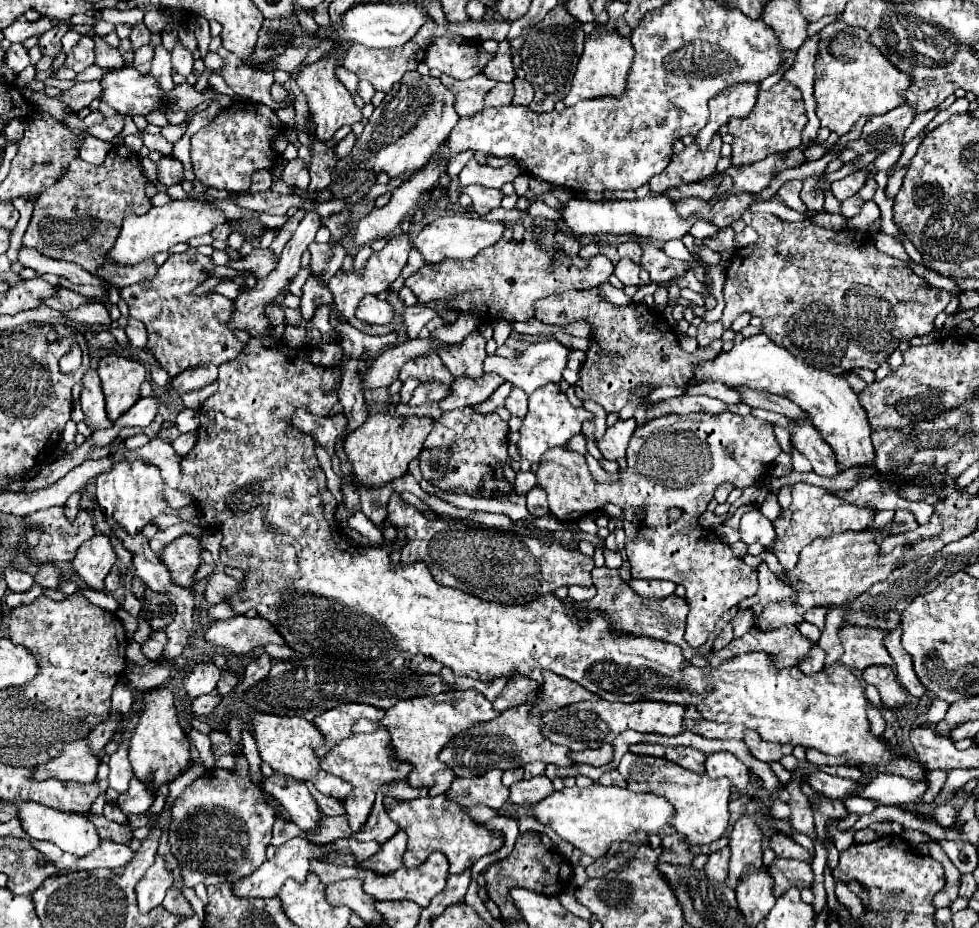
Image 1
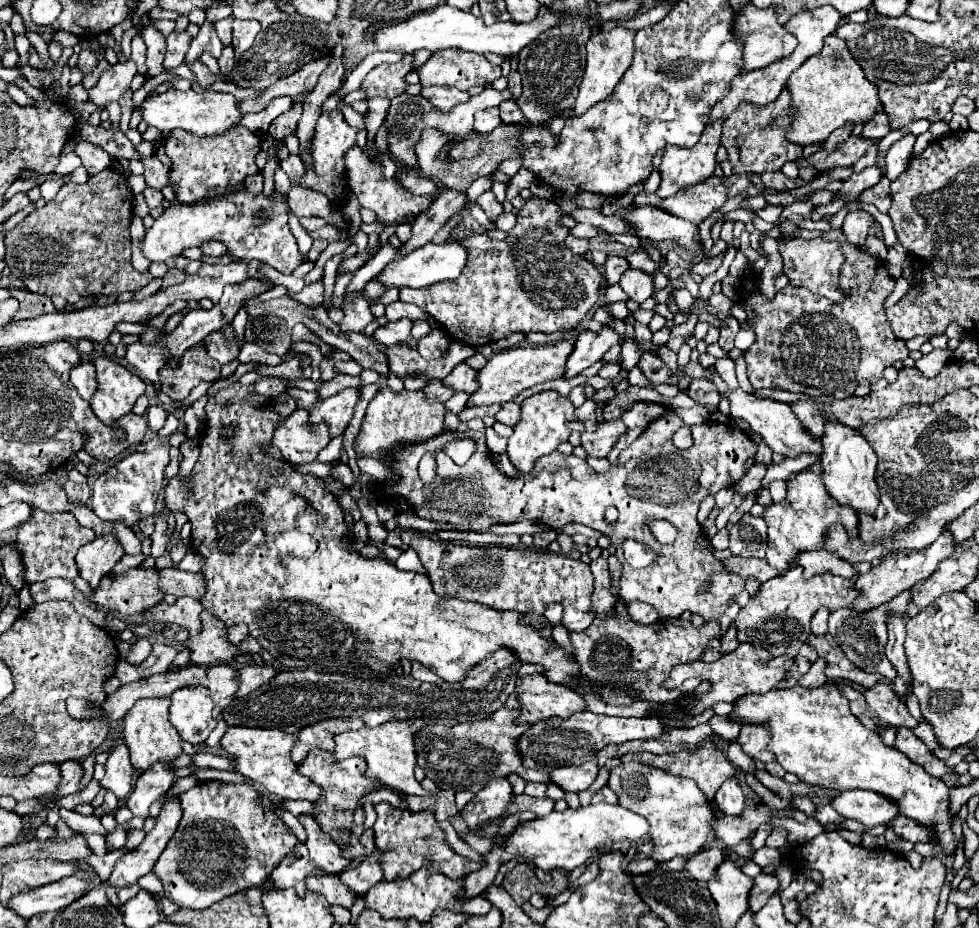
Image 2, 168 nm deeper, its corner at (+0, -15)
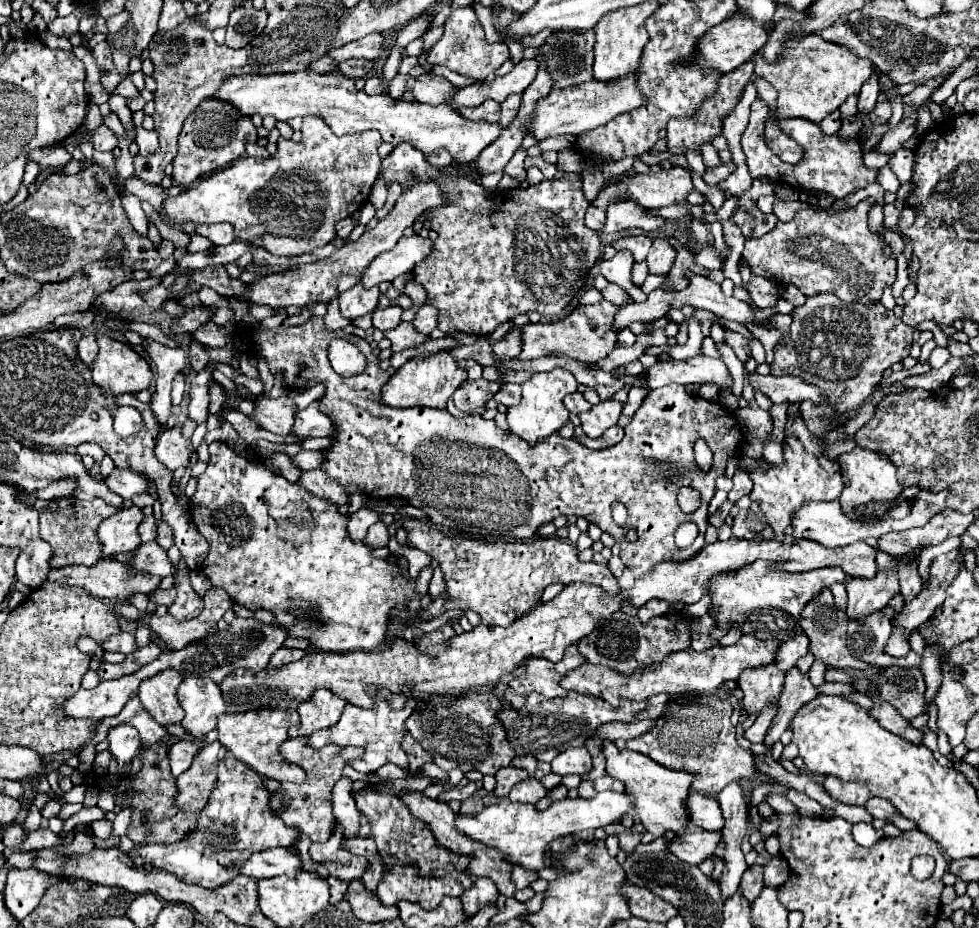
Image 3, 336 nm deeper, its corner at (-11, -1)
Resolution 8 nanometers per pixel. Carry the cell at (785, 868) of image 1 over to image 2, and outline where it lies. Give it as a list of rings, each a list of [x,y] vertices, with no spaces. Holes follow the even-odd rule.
[[[759,874],[753,880],[753,888],[749,892],[749,910],[757,912],[763,908],[763,904],[767,902],[767,898],[777,890],[779,882],[775,876],[767,876],[767,874]]]

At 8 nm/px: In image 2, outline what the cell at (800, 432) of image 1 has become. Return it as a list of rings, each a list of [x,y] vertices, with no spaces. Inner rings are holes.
[[[741,388],[737,390],[727,390],[723,394],[727,400],[729,400],[729,406],[731,406],[731,418],[743,418],[749,422],[751,430],[755,434],[759,434],[763,438],[763,442],[777,454],[783,454],[783,456],[797,456],[801,452],[813,452],[813,454],[821,454],[823,452],[823,446],[821,446],[821,440],[807,434],[803,424],[797,420],[797,416],[791,412],[789,404],[785,402],[775,402],[775,400],[769,400],[769,398],[757,398],[757,396],[751,396],[751,394],[745,394]]]

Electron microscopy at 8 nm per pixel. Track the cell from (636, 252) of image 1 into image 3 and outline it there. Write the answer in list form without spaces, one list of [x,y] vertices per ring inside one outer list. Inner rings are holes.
[[[620,250],[620,252],[616,252],[614,258],[600,262],[600,274],[608,282],[614,282],[614,284],[622,286],[626,292],[630,292],[634,302],[644,302],[646,294],[640,288],[636,288],[632,284],[632,278],[630,278],[632,264],[634,264],[634,256],[630,256],[628,250]]]

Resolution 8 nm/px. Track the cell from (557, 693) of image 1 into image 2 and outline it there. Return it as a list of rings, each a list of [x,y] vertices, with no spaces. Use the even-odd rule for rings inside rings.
[[[531,674],[521,678],[521,686],[515,690],[523,722],[547,720],[551,716],[567,718],[573,712],[585,710],[585,700],[571,688],[551,684],[543,674]]]

